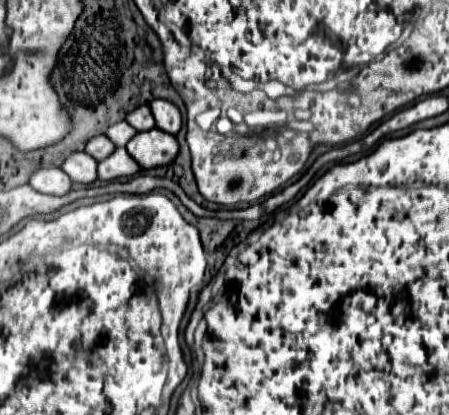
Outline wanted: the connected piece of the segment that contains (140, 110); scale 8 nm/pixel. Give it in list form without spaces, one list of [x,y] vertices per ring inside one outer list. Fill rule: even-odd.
[[[140,105],[134,111],[126,115],[126,123],[130,123],[136,131],[148,131],[154,129],[154,117],[148,105]]]

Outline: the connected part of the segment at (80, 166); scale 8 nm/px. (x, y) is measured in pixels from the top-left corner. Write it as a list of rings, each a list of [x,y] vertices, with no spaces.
[[[72,153],[64,159],[62,171],[70,175],[74,183],[94,183],[98,179],[96,175],[96,159],[92,159],[86,153]]]

